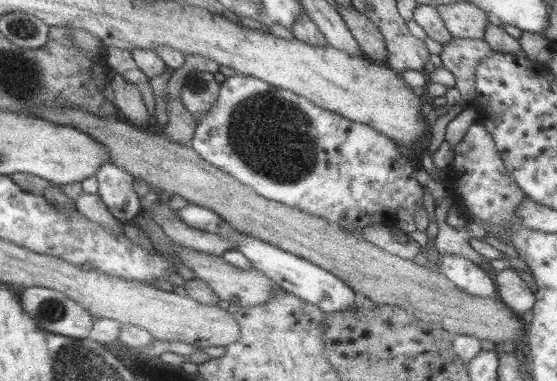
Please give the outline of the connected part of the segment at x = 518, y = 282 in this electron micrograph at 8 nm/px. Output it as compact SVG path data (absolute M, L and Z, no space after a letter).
M513 269L495 271L493 278L498 299L515 314L523 314L534 306L534 293Z

